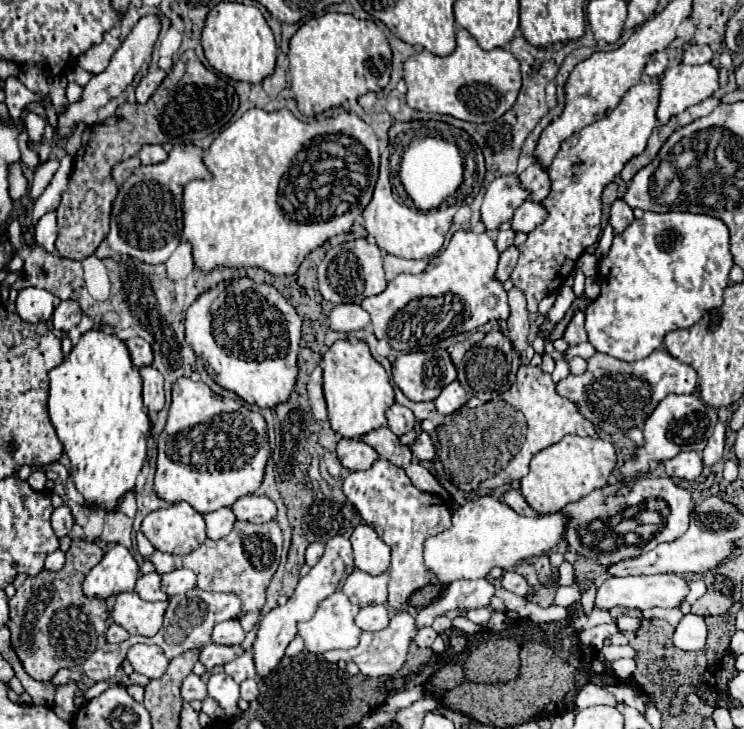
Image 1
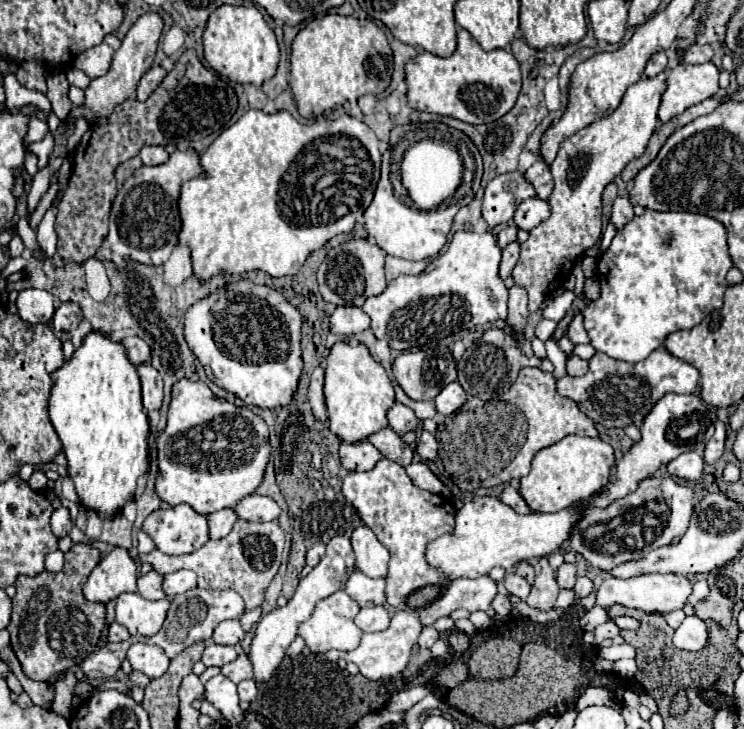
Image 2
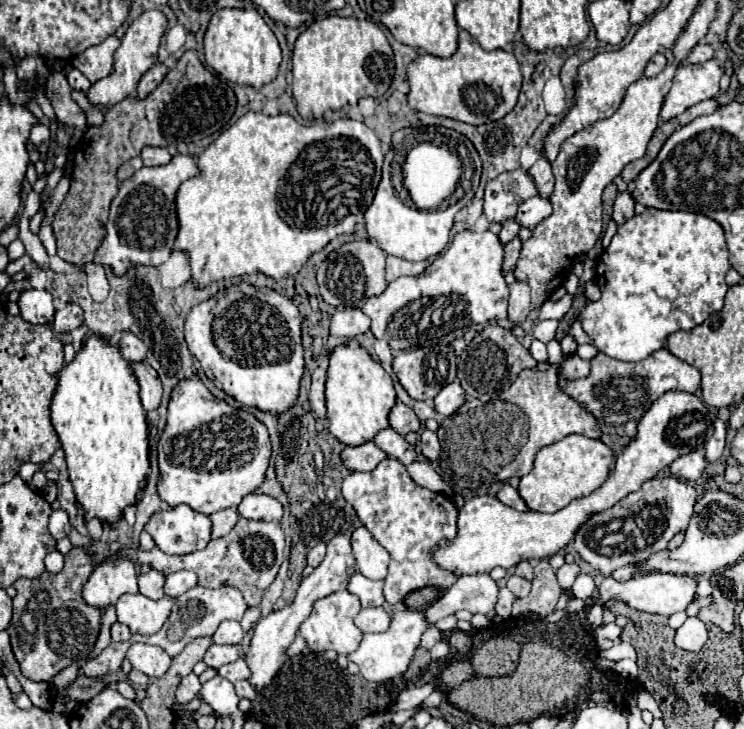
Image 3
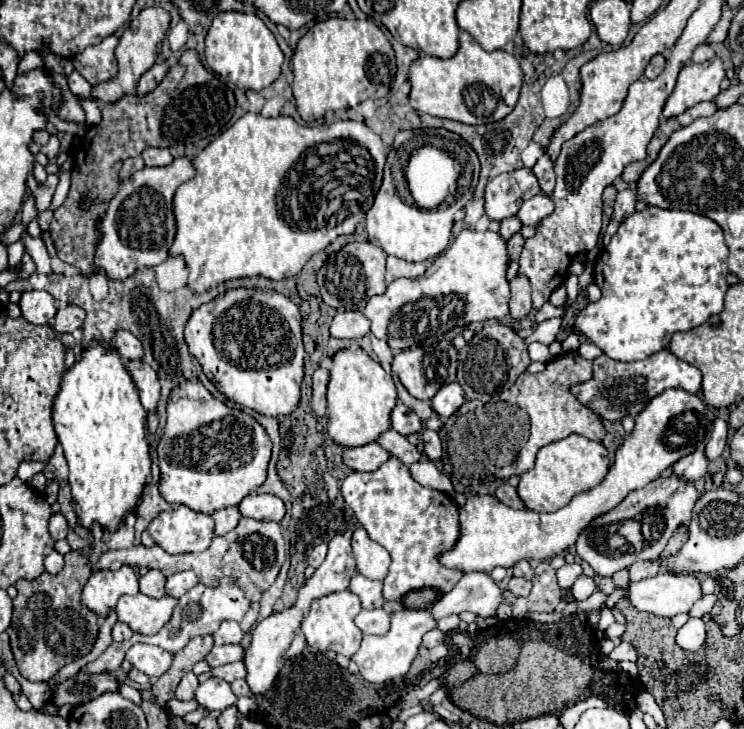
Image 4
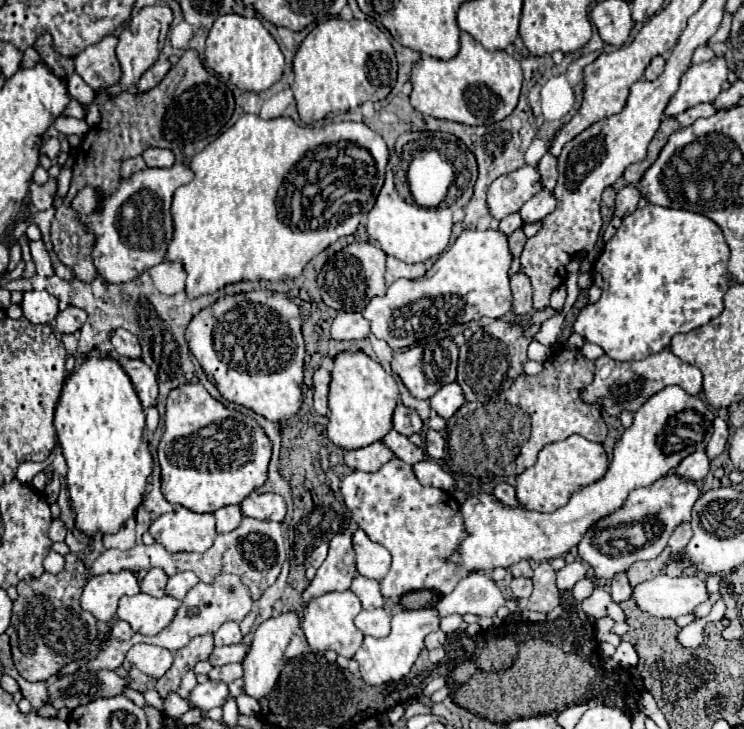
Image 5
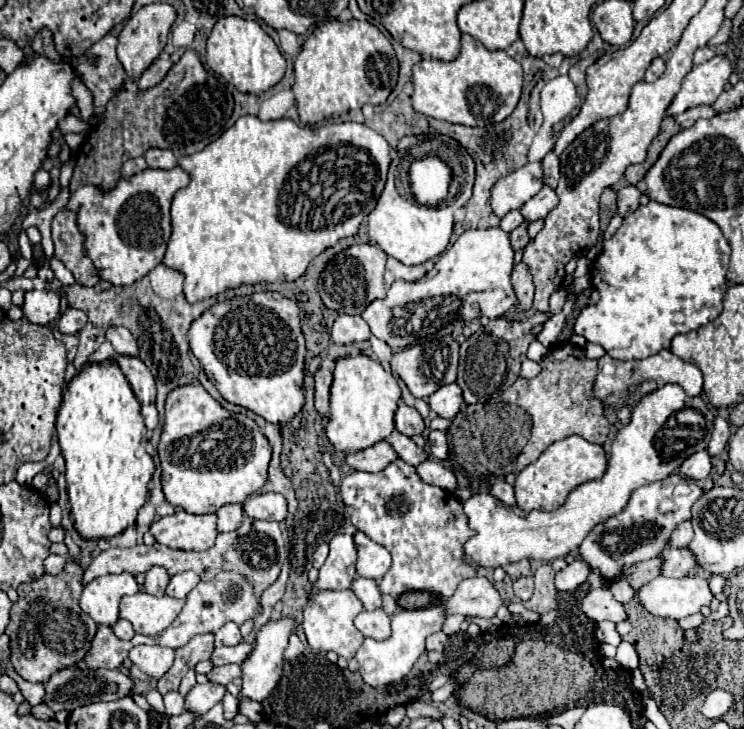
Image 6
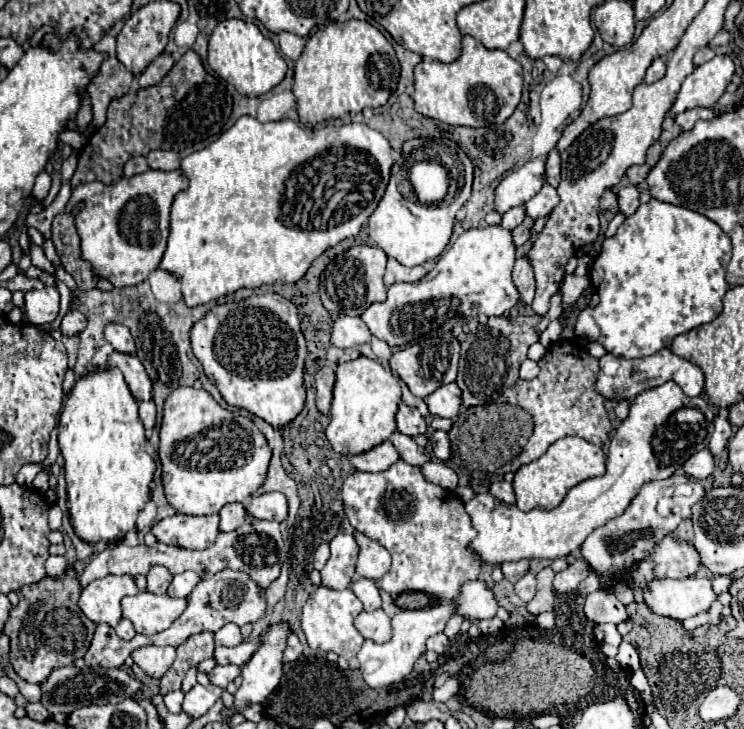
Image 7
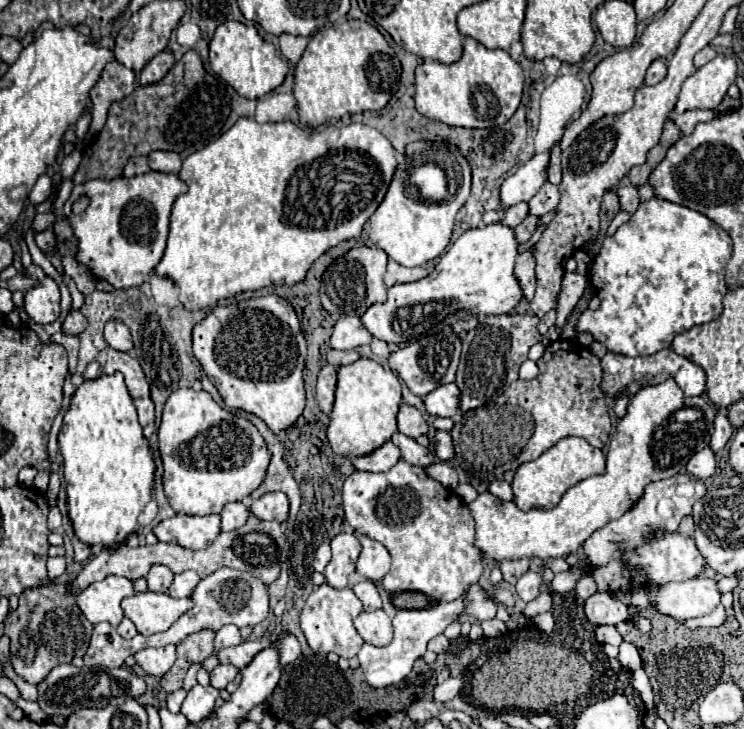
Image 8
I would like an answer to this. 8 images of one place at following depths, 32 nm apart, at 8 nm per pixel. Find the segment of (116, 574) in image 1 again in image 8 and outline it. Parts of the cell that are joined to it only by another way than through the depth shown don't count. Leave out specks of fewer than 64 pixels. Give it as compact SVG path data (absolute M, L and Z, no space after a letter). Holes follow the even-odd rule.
M106 576L102 582L90 584L78 596L78 606L92 624L110 622L112 626L118 626L120 620L124 618L120 602L122 598L132 594L134 594L134 586L128 578Z

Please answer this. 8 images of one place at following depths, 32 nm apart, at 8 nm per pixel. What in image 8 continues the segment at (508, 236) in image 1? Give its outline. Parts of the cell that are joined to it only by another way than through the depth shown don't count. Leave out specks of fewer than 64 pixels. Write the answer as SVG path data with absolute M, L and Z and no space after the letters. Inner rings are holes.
M520 202L520 204L514 204L506 210L506 216L504 216L504 224L508 224L510 228L516 228L524 218L528 216L528 204L526 202Z

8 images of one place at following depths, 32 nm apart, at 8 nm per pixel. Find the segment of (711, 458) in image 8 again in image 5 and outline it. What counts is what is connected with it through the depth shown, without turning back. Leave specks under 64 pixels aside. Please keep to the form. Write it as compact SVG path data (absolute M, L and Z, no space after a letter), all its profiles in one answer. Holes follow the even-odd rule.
M704 450L686 456L676 468L678 476L684 476L686 480L694 480L694 482L706 478L708 472L710 472L710 458L706 456Z

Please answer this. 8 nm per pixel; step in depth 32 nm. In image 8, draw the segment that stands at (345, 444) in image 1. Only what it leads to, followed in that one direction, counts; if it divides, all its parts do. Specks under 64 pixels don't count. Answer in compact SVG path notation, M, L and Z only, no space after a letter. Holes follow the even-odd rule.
M386 442L380 446L376 452L360 458L352 458L352 464L356 470L366 470L366 472L386 472L390 470L398 460L402 458L400 448L394 442Z

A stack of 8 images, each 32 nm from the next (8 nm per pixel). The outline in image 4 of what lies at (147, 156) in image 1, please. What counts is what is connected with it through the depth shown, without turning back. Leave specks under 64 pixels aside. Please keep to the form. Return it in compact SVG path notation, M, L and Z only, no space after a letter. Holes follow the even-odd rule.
M146 148L142 152L146 166L170 166L174 162L168 148Z

